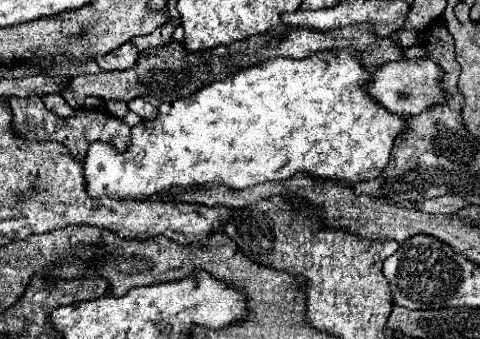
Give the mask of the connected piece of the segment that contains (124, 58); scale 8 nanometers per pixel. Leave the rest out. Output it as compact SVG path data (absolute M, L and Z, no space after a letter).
M129 42L129 44L123 44L121 48L105 54L105 56L95 58L95 62L103 70L127 70L127 68L133 68L135 66L137 56L139 56L139 50Z

